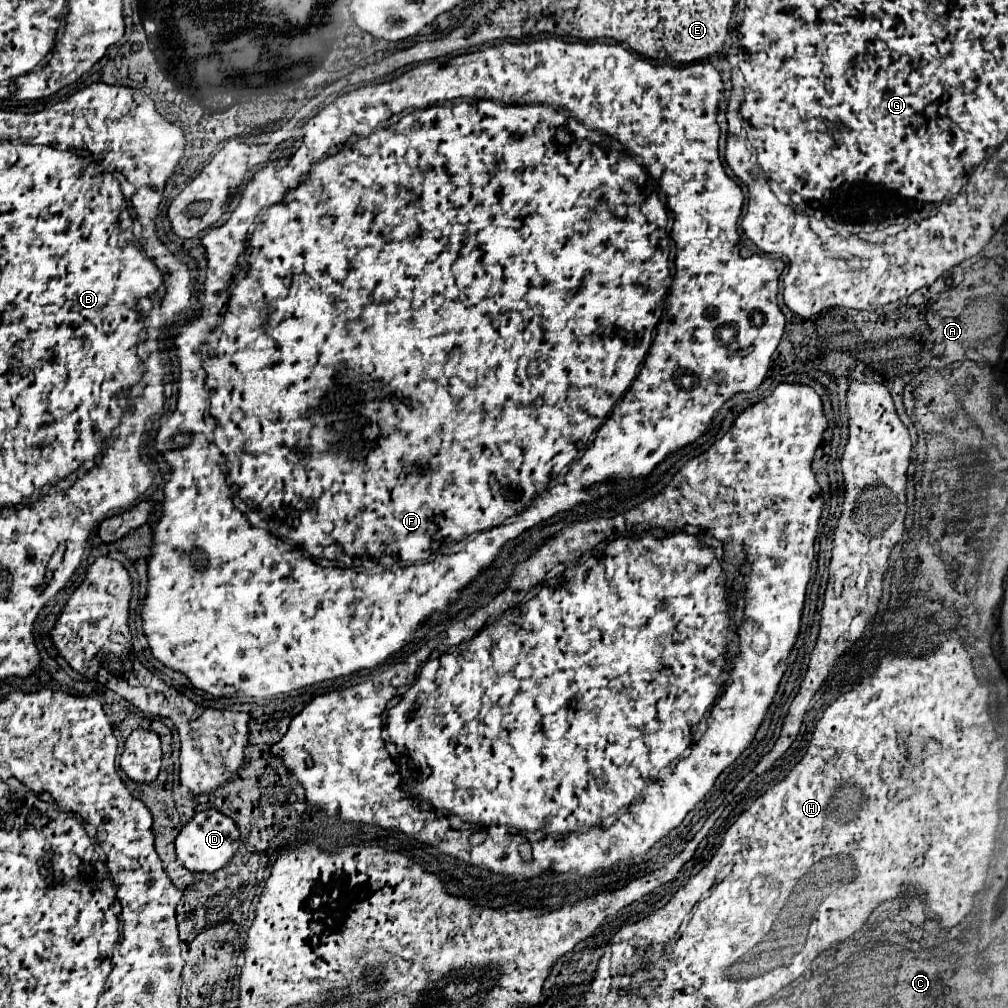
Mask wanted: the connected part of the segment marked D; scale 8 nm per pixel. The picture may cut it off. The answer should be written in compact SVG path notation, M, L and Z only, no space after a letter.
M216 809L202 811L194 815L176 837L176 859L184 865L184 869L194 873L216 873L220 871L238 851L240 847L240 831L236 823L222 815Z

